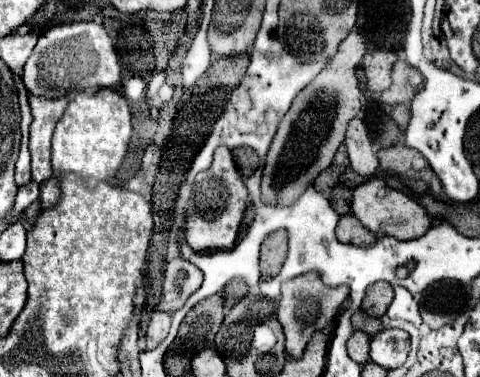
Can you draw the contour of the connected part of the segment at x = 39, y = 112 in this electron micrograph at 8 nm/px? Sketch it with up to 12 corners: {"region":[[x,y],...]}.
{"region":[[30,96],[32,178],[52,178],[50,144],[68,98]]}

